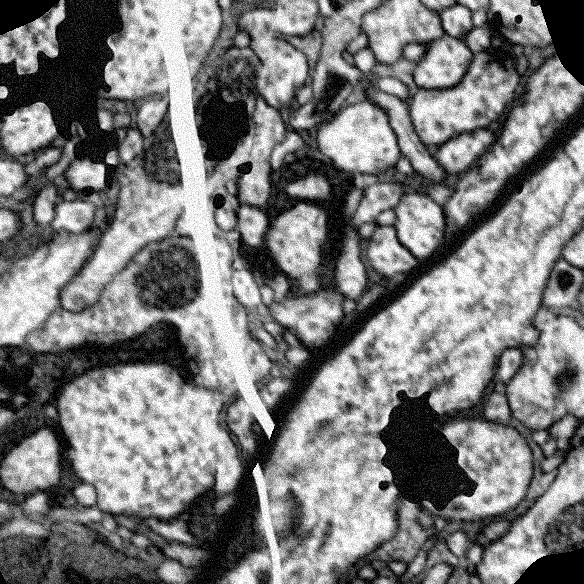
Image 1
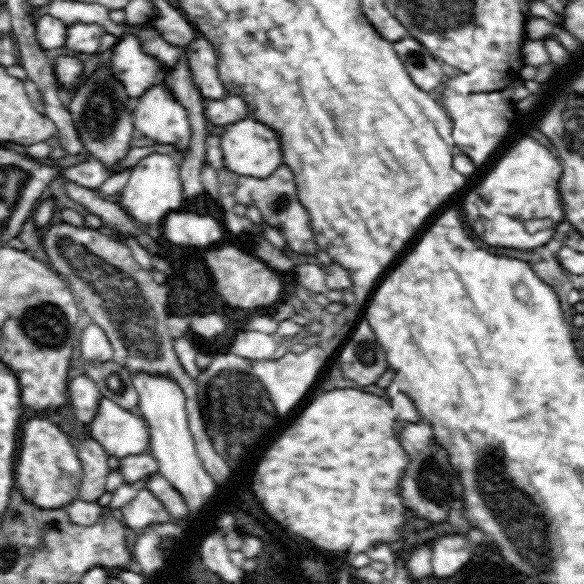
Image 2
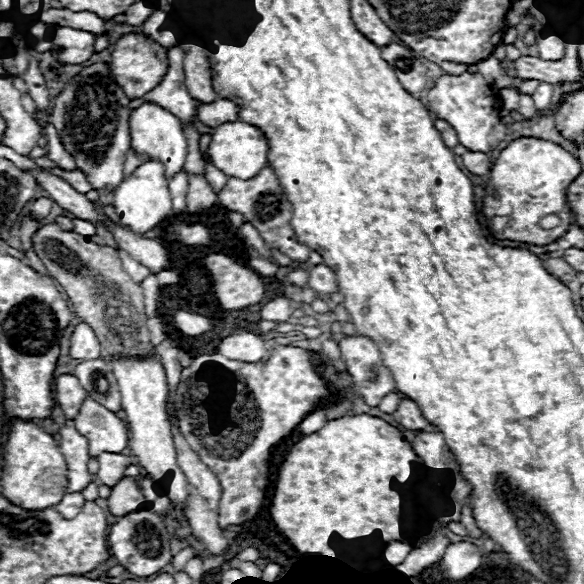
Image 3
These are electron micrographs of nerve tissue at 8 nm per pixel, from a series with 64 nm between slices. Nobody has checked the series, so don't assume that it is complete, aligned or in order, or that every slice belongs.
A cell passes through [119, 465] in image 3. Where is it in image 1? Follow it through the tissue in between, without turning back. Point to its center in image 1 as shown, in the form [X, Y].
[74, 216]

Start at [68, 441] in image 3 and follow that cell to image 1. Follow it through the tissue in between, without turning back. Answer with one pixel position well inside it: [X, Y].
[6, 177]

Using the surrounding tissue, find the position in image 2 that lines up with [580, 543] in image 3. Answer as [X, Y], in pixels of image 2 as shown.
[570, 545]

